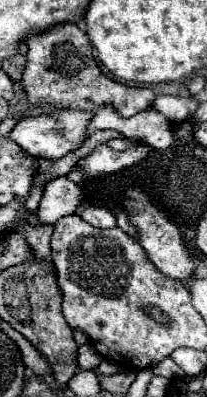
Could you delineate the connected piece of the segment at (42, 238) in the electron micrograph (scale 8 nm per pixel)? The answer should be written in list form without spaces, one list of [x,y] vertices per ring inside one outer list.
[[[23,221],[23,223],[20,223],[17,231],[31,245],[33,255],[37,259],[43,259],[43,261],[52,263],[50,240],[51,233],[53,233],[53,225],[39,225],[37,227],[37,225],[28,225]]]

